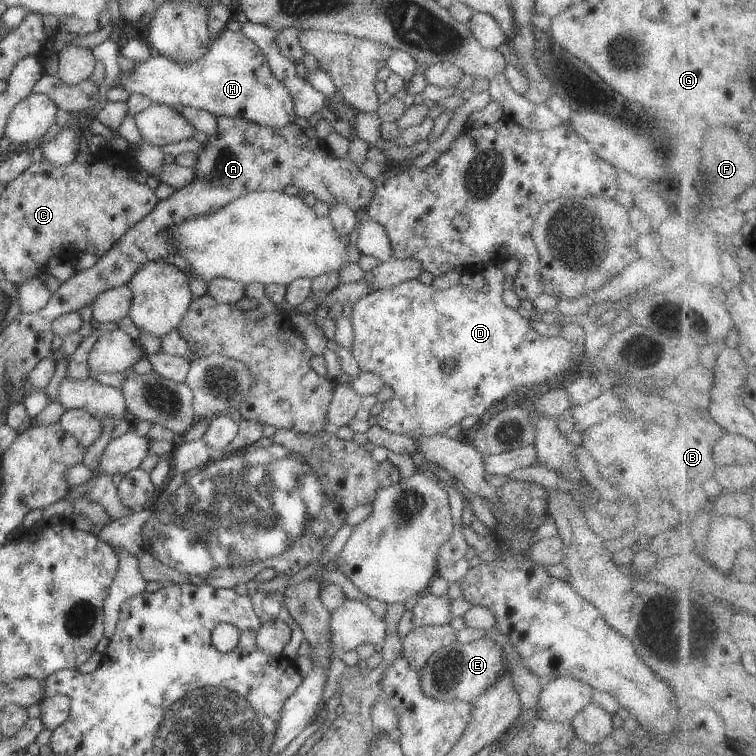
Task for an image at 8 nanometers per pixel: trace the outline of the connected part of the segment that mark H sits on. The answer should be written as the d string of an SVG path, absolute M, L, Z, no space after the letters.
M227 28L213 37L208 51L202 58L188 62L188 60L174 60L174 58L165 55L152 56L146 62L136 63L130 74L126 72L118 80L117 86L122 86L130 95L146 96L152 103L158 105L166 105L174 109L194 108L214 114L217 118L220 116L240 118L260 124L260 126L284 128L288 124L294 124L297 118L296 112L294 112L294 98L282 86L282 82L272 75L266 56L253 41L242 35L240 31L231 32Z

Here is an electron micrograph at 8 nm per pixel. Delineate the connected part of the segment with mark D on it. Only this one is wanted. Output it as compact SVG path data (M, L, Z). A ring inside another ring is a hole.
M409 279L395 286L384 288L382 290L373 290L367 296L364 296L360 302L356 302L353 306L354 311L351 317L351 324L354 330L354 344L352 344L352 356L358 361L358 365L363 373L374 372L382 378L382 382L386 386L390 386L393 390L393 396L390 400L383 404L380 414L376 416L378 425L389 432L408 435L416 440L422 436L434 436L434 434L445 434L448 428L459 424L463 418L470 415L479 418L486 417L492 410L498 406L508 404L511 396L518 390L528 388L529 386L539 386L546 388L552 379L564 377L566 382L575 375L574 370L582 362L585 342L582 340L568 341L559 336L542 336L533 330L527 320L522 318L516 310L509 308L503 302L503 296L498 292L481 292L463 286L461 284L452 286L448 290L436 290L435 287L426 286L417 279ZM446 360L454 360L454 368L450 372L444 372L444 362Z

